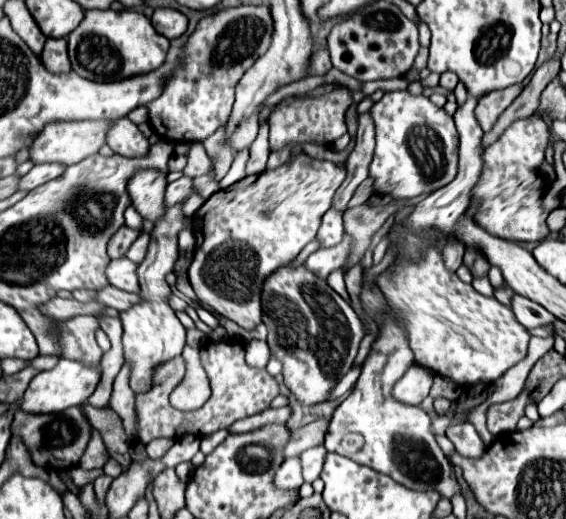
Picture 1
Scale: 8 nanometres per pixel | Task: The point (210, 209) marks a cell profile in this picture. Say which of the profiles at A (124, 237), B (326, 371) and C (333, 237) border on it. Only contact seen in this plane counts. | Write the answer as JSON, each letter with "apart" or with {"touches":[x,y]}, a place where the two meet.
{"A":"apart","B":{"touches":[262,284]},"C":{"touches":[321,222]}}

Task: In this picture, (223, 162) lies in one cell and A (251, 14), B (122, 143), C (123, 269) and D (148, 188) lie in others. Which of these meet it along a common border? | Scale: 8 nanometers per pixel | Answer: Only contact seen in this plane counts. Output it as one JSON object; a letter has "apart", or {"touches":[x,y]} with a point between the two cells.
{"A":{"touches":[214,132]},"B":"apart","C":"apart","D":"apart"}

